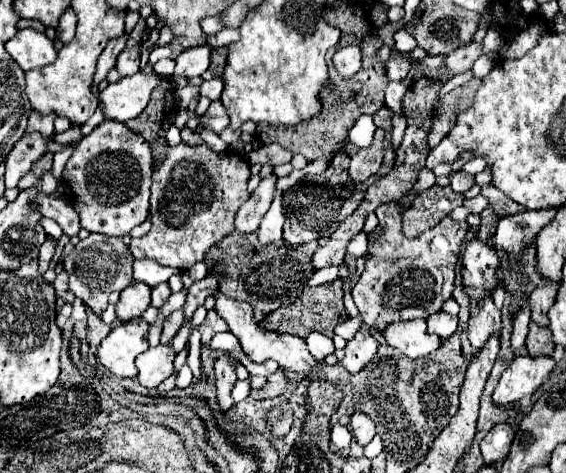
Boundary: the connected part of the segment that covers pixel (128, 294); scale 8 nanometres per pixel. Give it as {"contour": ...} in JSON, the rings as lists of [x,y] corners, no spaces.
{"contour":[[[131,283],[127,289],[121,291],[121,299],[115,305],[119,321],[131,321],[139,317],[149,307],[151,287],[145,283]]]}

